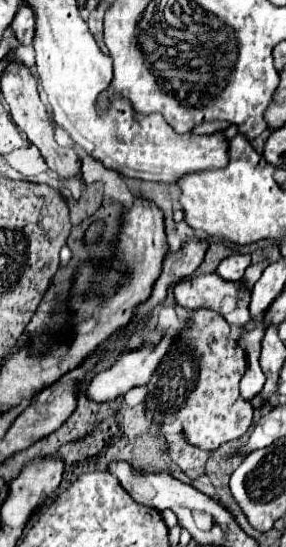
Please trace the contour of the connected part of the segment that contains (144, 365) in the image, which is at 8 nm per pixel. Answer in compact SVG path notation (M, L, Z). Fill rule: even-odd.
M173 332L173 334L163 334L163 338L157 342L157 344L147 344L147 346L141 346L141 348L137 348L137 350L131 350L131 352L127 352L127 354L123 354L109 370L103 370L103 372L99 372L93 380L91 380L91 384L89 384L89 388L87 388L87 396L91 398L91 400L95 400L95 402L107 402L107 400L113 400L113 398L117 398L117 396L123 396L123 394L127 394L131 388L135 388L135 386L141 386L141 384L147 384L147 378L151 378L153 374L155 374L155 370L157 370L157 366L161 364L161 360L163 360L163 356L167 354L167 350L175 344L175 336L177 336L179 332Z

